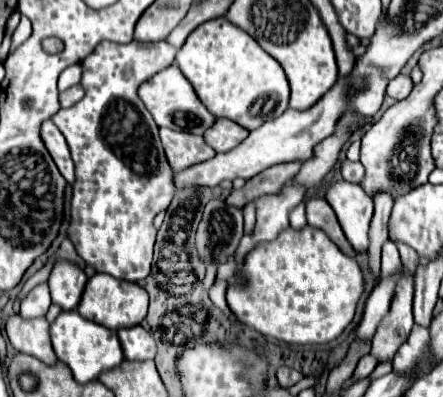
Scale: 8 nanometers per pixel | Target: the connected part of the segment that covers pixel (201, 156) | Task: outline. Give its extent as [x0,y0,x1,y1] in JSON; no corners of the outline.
[160,129,216,173]

